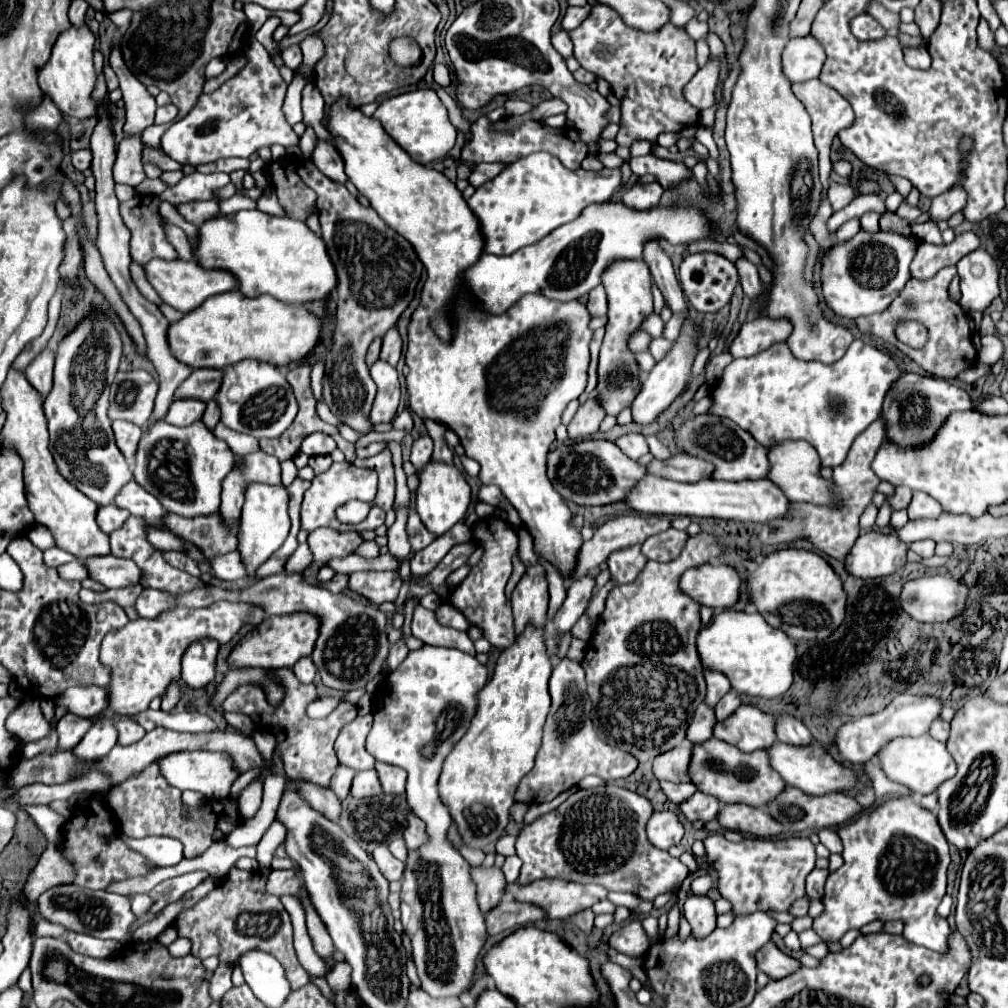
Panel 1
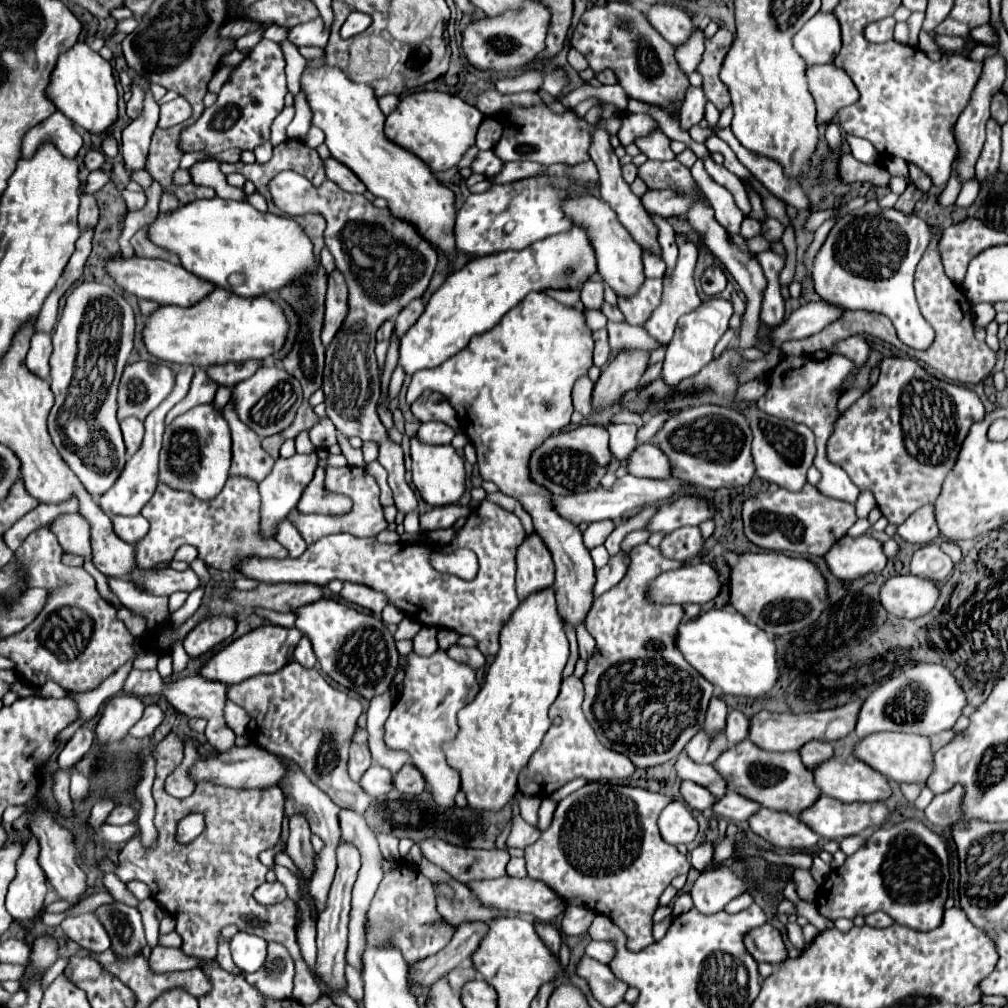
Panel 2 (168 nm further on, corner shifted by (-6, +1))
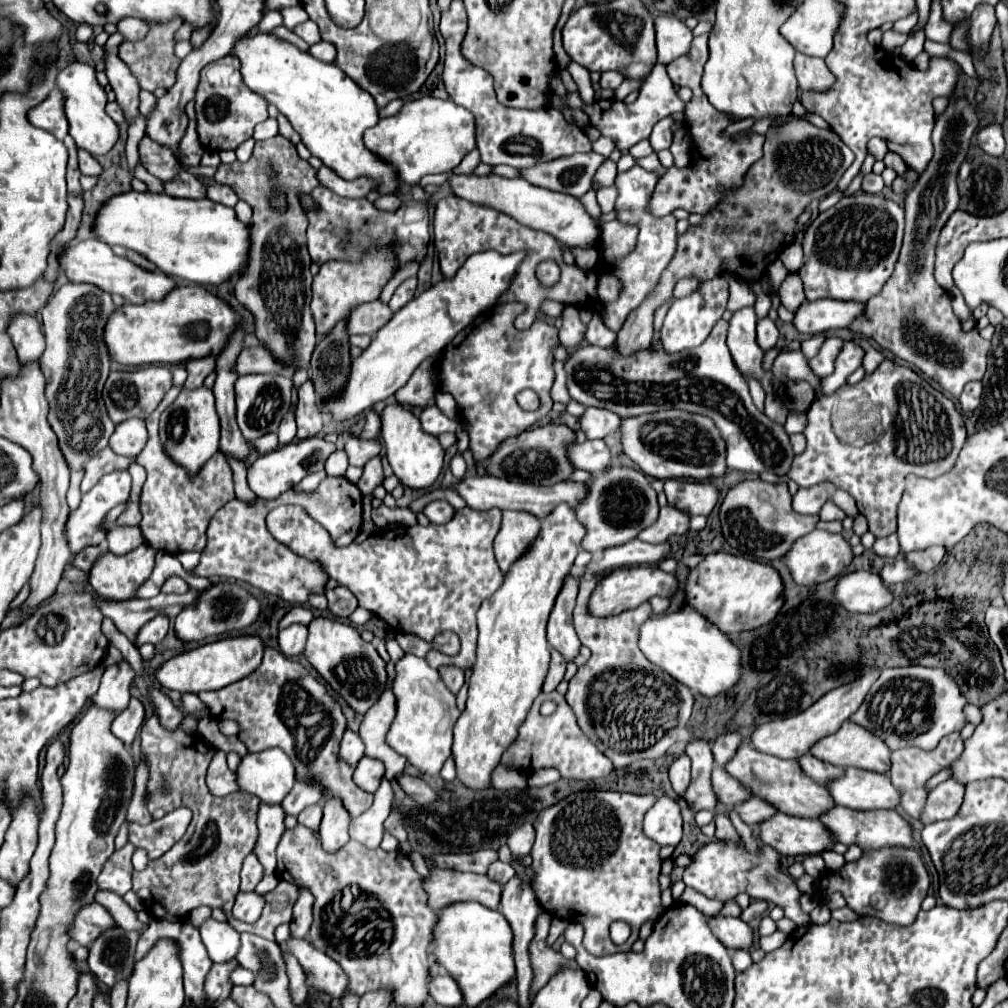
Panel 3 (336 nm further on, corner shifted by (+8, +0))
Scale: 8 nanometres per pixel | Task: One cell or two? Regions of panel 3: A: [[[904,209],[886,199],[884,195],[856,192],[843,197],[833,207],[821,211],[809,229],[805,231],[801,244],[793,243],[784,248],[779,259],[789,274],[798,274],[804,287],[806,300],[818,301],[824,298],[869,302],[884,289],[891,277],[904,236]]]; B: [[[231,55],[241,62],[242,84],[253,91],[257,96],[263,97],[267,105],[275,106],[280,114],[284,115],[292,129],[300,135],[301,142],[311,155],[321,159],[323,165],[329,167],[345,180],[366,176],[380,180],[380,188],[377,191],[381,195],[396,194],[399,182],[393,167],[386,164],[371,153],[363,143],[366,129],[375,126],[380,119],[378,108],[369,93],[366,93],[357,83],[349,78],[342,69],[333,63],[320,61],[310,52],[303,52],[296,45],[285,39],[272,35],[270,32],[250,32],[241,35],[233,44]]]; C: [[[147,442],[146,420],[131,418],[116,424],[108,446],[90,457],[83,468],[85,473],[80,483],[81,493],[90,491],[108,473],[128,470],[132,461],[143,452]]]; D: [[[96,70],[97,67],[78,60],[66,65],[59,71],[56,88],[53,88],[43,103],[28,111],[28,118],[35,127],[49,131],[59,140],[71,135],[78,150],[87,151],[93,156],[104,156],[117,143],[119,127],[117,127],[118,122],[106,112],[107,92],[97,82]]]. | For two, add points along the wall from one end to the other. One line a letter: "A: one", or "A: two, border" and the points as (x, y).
A: two, border (800, 244), (803, 262), (798, 273)
B: one
C: two, border (107, 446), (118, 454), (129, 456), (133, 459)
D: two, border (56, 88), (64, 94), (63, 109), (67, 119), (68, 134)

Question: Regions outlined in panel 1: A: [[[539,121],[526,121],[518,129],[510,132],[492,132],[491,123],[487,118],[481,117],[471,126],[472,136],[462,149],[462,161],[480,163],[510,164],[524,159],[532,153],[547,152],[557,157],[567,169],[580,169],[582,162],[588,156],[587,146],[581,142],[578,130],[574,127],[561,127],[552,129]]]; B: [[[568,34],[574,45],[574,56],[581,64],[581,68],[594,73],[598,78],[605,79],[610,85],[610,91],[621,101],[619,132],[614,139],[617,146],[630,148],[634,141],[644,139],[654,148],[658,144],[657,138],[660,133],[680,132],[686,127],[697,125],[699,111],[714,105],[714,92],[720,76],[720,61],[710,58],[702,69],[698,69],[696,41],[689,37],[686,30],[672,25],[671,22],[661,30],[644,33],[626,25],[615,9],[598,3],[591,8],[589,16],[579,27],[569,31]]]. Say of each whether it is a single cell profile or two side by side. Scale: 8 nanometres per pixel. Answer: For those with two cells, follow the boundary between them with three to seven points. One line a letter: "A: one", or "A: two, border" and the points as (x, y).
A: one
B: two, border (698, 69), (681, 91), (682, 96), (699, 110)

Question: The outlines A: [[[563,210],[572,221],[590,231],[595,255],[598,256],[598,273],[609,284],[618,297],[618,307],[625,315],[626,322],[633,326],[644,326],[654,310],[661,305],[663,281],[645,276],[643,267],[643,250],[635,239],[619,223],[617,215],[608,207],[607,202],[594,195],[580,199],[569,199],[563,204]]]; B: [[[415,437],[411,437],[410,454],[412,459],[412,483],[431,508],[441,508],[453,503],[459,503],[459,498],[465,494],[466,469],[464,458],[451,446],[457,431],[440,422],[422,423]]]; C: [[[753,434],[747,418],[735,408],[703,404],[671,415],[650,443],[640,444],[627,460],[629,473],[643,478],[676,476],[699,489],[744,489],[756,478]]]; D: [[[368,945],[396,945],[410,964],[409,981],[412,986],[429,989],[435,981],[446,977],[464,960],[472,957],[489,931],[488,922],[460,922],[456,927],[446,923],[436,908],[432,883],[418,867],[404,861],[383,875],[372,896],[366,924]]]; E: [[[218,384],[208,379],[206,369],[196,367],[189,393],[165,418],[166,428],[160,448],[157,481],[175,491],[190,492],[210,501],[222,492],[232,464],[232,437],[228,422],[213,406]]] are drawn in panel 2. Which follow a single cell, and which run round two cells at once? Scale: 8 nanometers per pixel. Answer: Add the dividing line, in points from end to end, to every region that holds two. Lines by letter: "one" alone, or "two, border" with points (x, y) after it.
A: two, border (646, 277), (641, 287), (631, 297), (618, 297)
B: two, border (416, 436), (420, 442), (425, 444), (449, 445)
C: two, border (652, 442), (666, 454), (672, 474)
D: two, border (456, 927), (450, 940), (442, 948), (410, 965)
E: two, border (212, 403), (202, 403), (191, 407), (181, 415), (177, 415), (166, 425)

